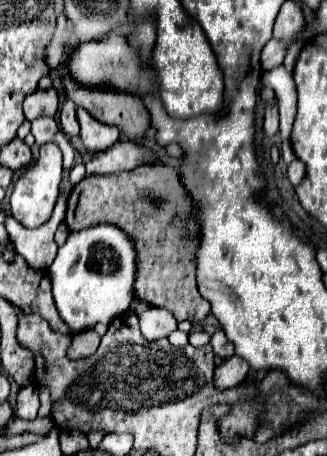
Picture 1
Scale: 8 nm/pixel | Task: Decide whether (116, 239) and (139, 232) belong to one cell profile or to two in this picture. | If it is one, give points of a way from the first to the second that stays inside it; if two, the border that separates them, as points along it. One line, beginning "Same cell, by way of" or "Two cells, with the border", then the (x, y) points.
Two cells, with the border (92, 227), (100, 224), (114, 224), (114, 226), (121, 228), (126, 233), (126, 236), (130, 237), (131, 243), (134, 243), (137, 262)

